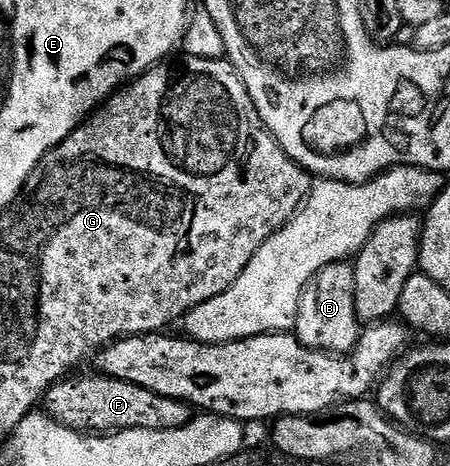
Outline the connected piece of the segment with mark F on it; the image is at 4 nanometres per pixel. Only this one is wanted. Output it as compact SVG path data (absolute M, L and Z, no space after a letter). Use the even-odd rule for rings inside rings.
M98 374L90 375L79 376L76 380L64 378L52 384L41 401L46 415L75 432L91 434L110 434L125 430L177 430L193 418L191 405L183 400L165 398L133 382Z

